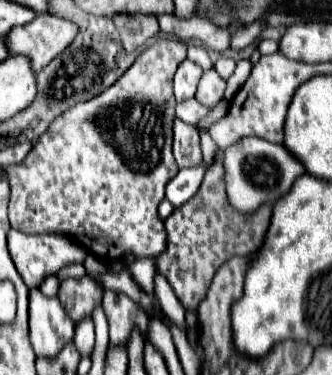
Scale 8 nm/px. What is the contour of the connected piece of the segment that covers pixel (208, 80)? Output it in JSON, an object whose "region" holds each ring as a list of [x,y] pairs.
{"region":[[[207,70],[201,76],[201,82],[199,82],[199,88],[197,88],[195,98],[203,106],[213,108],[223,98],[223,92],[225,92],[225,80],[215,70]]]}

